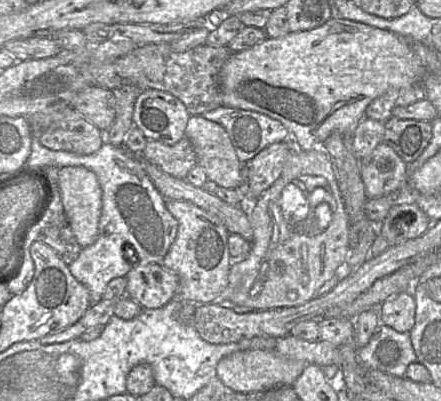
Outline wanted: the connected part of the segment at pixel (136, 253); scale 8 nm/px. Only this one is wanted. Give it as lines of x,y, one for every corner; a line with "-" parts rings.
32,137
31,152
24,165
32,168
82,166
97,176
102,190
98,237
93,244
81,248
78,257
68,266
71,274
89,290
91,304
102,299
113,278
125,277
134,264
162,264
176,238
178,222
168,211
166,199
156,189
139,159
124,146
105,142
92,154
77,155
48,149

